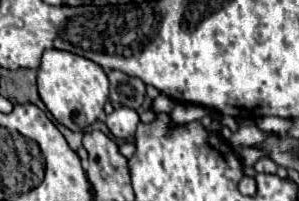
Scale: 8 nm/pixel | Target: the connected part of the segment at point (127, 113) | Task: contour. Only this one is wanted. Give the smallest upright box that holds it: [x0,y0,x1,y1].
[106,107,138,141]

